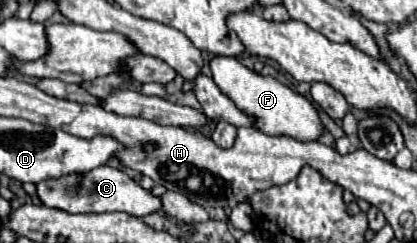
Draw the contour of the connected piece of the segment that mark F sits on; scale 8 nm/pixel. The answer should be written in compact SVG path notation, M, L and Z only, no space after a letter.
M213 56L209 60L213 82L217 88L233 100L233 104L253 118L253 128L269 136L287 136L297 142L313 142L325 132L319 118L319 110L299 92L275 80L273 76L263 76L255 70L243 66L235 56Z

